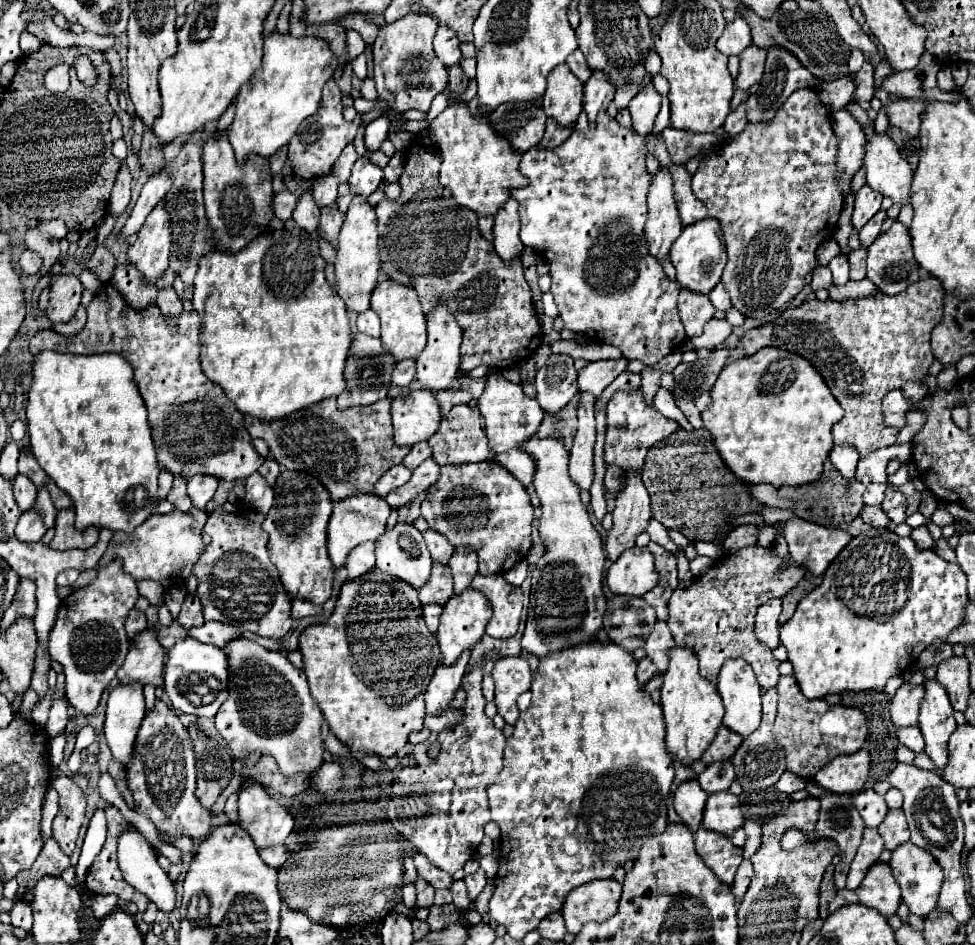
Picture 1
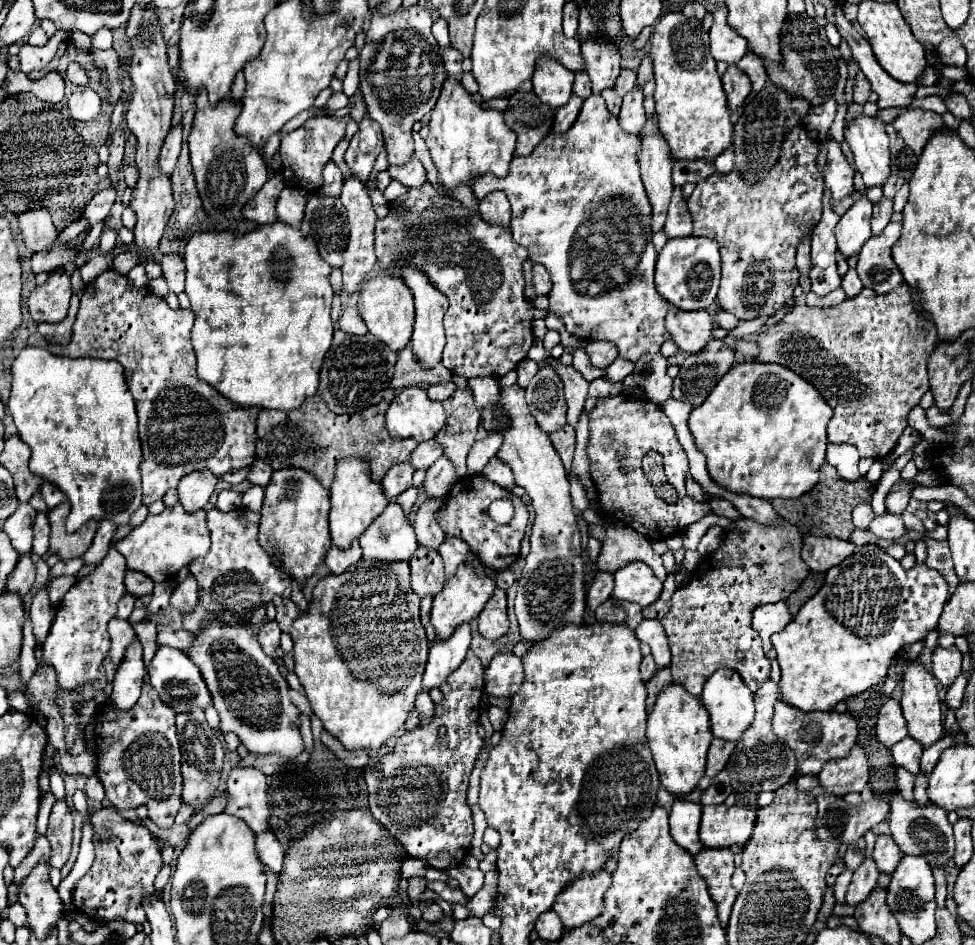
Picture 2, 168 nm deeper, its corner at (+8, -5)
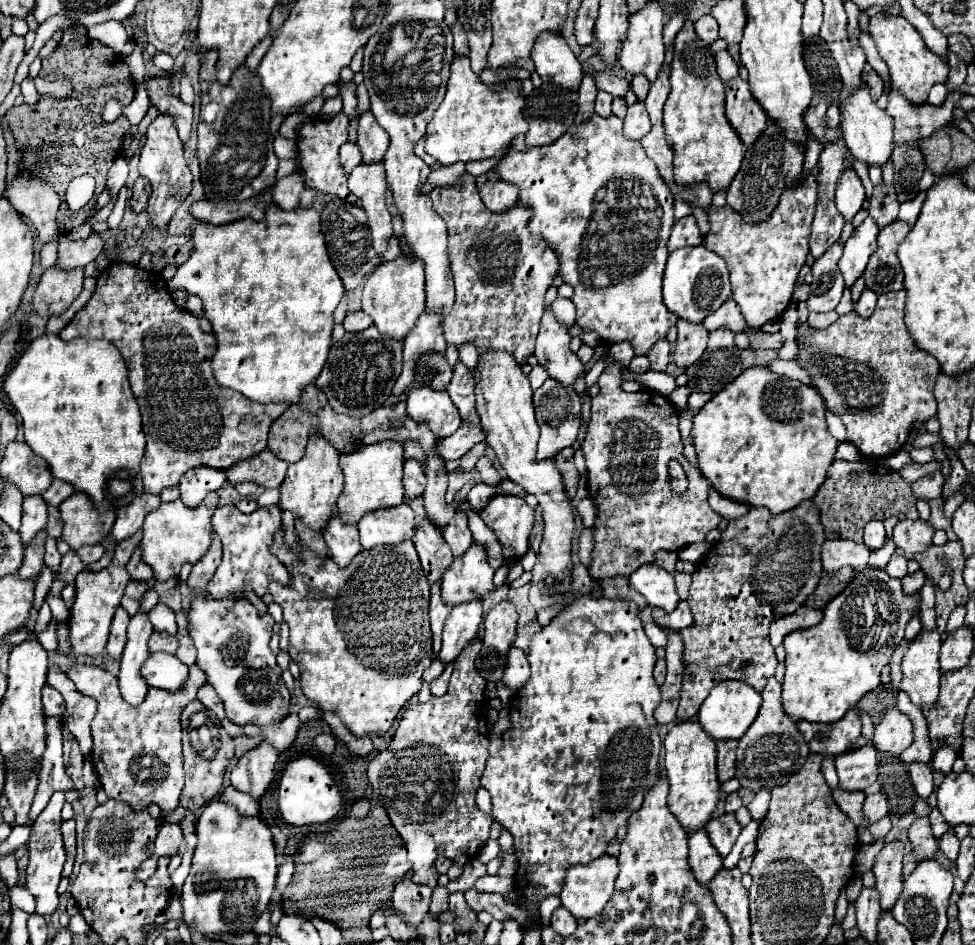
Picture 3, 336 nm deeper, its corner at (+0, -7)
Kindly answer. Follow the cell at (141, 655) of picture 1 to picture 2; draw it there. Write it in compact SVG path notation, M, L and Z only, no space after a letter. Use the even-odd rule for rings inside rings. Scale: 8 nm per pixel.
M118 615L112 617L112 621L108 623L108 633L110 633L110 643L112 645L110 645L110 651L108 651L102 665L106 669L108 681L112 681L114 673L116 673L116 667L120 665L126 647L132 643L132 639L136 639L136 633L134 633L132 625L126 619L120 619Z

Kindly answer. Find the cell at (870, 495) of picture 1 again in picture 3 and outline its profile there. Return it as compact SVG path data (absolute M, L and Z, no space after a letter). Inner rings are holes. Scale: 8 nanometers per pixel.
M868 521L868 525L864 527L864 543L870 549L880 549L886 543L886 531L882 521Z

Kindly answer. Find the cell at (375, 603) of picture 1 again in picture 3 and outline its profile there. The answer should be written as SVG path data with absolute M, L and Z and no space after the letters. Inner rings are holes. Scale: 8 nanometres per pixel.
M282 531L276 535L276 541L272 545L272 551L274 555L290 569L290 575L292 575L292 581L288 585L282 585L282 583L270 583L268 587L268 593L274 597L274 601L282 607L284 611L284 621L288 623L290 627L290 657L300 665L300 671L302 671L302 677L300 677L300 685L302 685L302 691L304 695L316 703L322 711L330 711L334 715L340 717L340 721L356 735L356 737L364 737L364 735L384 735L392 729L394 721L396 721L396 715L400 713L400 709L408 703L408 699L412 699L420 687L422 687L422 673L430 667L432 663L432 633L430 633L430 619L428 619L428 597L430 597L430 585L422 573L422 567L420 567L420 561L418 561L418 555L416 555L416 549L414 549L414 543L412 541L404 541L400 545L380 545L380 547L372 547L372 549L362 549L356 559L352 559L352 563L344 569L340 569L330 557L322 559L318 567L312 565L312 551L304 549L300 557L292 555L284 543L284 537L282 537Z

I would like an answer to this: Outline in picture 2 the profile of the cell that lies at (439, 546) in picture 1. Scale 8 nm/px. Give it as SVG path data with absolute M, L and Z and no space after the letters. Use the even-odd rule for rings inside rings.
M426 499L416 511L416 521L414 521L416 537L418 537L418 543L428 549L438 549L438 545L446 537L436 517L436 511L440 511L442 505L444 505L444 499Z

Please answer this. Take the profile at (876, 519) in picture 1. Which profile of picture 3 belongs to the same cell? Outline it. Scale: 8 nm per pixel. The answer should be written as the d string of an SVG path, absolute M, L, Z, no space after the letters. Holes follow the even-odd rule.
M898 521L894 531L892 531L892 541L896 543L896 547L904 549L908 555L924 551L930 543L932 543L932 535L934 529L928 521Z

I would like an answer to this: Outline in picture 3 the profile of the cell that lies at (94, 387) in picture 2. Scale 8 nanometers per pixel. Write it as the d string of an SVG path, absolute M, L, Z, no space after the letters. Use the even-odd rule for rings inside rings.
M42 335L32 341L28 351L18 359L16 367L4 379L4 391L12 407L22 415L24 439L30 449L42 457L56 479L68 481L76 491L86 493L98 513L118 511L132 503L142 489L140 461L144 457L146 439L138 403L130 391L128 371L122 355L110 341L62 341L58 335Z

